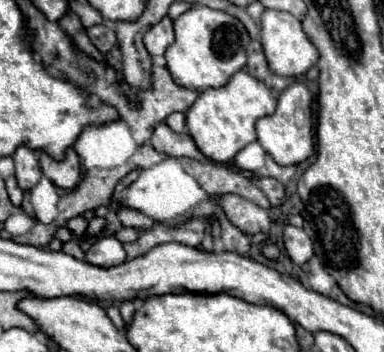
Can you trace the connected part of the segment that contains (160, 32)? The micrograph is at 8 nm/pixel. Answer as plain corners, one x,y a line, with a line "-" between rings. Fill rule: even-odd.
166,16
162,18
156,26
152,26
146,34
144,34
144,46
150,52
150,56
158,56
164,54
166,48
174,42
174,28
172,28
172,20

